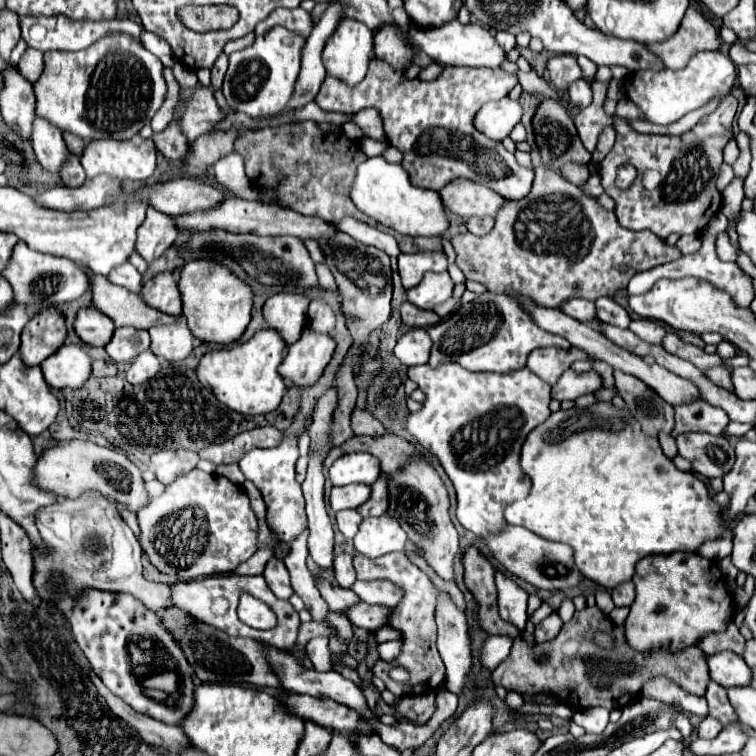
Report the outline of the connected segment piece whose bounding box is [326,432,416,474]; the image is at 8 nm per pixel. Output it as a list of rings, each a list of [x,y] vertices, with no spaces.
[[[386,432],[384,436],[352,436],[350,440],[346,440],[342,446],[332,448],[328,458],[326,458],[326,466],[330,466],[336,458],[340,458],[342,454],[346,454],[346,448],[356,448],[356,452],[360,450],[368,450],[370,454],[374,454],[380,460],[382,472],[396,472],[396,468],[400,468],[400,460],[404,460],[404,456],[408,456],[408,452],[416,452],[416,448],[406,442],[400,436],[394,436],[390,432]]]

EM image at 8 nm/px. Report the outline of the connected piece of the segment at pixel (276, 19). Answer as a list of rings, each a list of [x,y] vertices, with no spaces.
[[[276,8],[276,12],[272,12],[266,20],[262,20],[258,26],[256,26],[256,36],[262,36],[262,32],[268,32],[272,30],[274,26],[284,26],[292,32],[298,32],[300,36],[308,38],[310,32],[312,32],[312,18],[310,18],[310,12],[302,10],[302,8],[296,8],[296,10],[288,10],[288,8]]]

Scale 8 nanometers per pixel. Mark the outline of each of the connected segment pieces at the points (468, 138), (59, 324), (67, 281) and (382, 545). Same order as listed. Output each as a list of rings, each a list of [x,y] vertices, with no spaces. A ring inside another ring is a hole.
[[[374,56],[366,78],[356,86],[326,76],[316,96],[316,104],[322,110],[342,114],[376,108],[382,116],[388,144],[402,152],[402,168],[410,174],[410,180],[416,186],[438,192],[452,180],[466,178],[488,186],[506,200],[522,200],[532,188],[534,170],[520,166],[502,142],[486,138],[472,124],[472,118],[486,102],[508,96],[516,84],[518,80],[514,74],[492,68],[444,68],[442,76],[434,82],[408,80],[404,70],[396,70]]]
[[[40,310],[22,332],[20,358],[26,366],[40,366],[64,342],[66,326],[58,310]]]
[[[18,240],[18,244],[14,246],[12,256],[10,256],[6,268],[2,270],[2,276],[12,284],[14,300],[18,304],[24,304],[30,308],[32,306],[50,308],[56,304],[66,304],[66,302],[80,298],[88,290],[88,276],[78,264],[74,264],[72,260],[62,258],[62,256],[36,252],[36,250],[28,248],[28,244],[24,244],[22,240]]]
[[[388,514],[380,518],[364,518],[360,532],[354,538],[354,548],[366,558],[378,558],[396,550],[404,550],[406,536],[400,524]]]

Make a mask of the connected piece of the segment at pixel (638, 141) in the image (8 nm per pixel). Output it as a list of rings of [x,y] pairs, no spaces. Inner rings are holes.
[[[728,96],[722,100],[716,112],[704,116],[692,130],[684,132],[682,136],[668,136],[668,134],[638,134],[628,126],[628,120],[614,116],[616,128],[616,144],[608,152],[608,156],[600,162],[598,174],[602,178],[604,192],[614,198],[616,218],[624,228],[640,230],[648,228],[662,240],[670,234],[700,234],[710,218],[720,212],[722,208],[722,194],[716,190],[716,180],[720,176],[722,166],[722,150],[732,138],[732,120],[738,108],[738,100]],[[630,162],[640,172],[638,178],[646,170],[656,168],[662,176],[662,182],[656,190],[644,190],[642,184],[630,188],[628,192],[620,192],[614,186],[616,168],[620,164]]]

